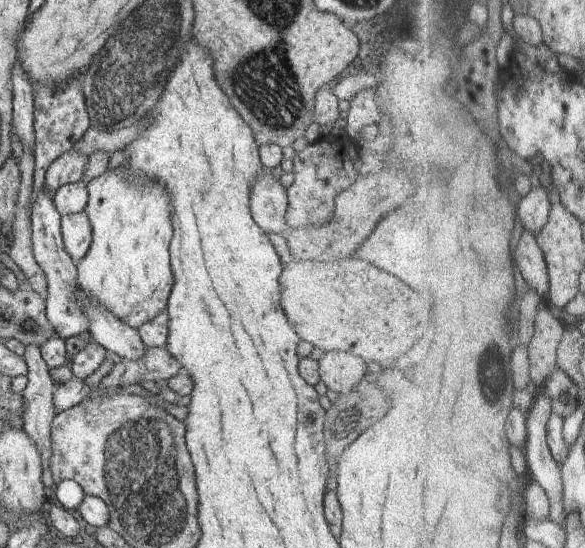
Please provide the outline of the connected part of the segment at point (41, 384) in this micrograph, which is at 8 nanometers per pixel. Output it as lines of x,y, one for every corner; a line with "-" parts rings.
30,344
25,348
25,354
23,357
26,360
28,366
28,383
23,392
23,404
26,405
26,409
23,412
23,425
24,432
31,437
31,440
35,443
37,450
40,452
40,466
43,486
47,489
53,484
53,475
49,468
49,459
52,455
51,448
51,423
53,422
55,405
53,404
53,394
56,390
56,385
53,382
49,374
49,367
41,356
41,348
36,344

